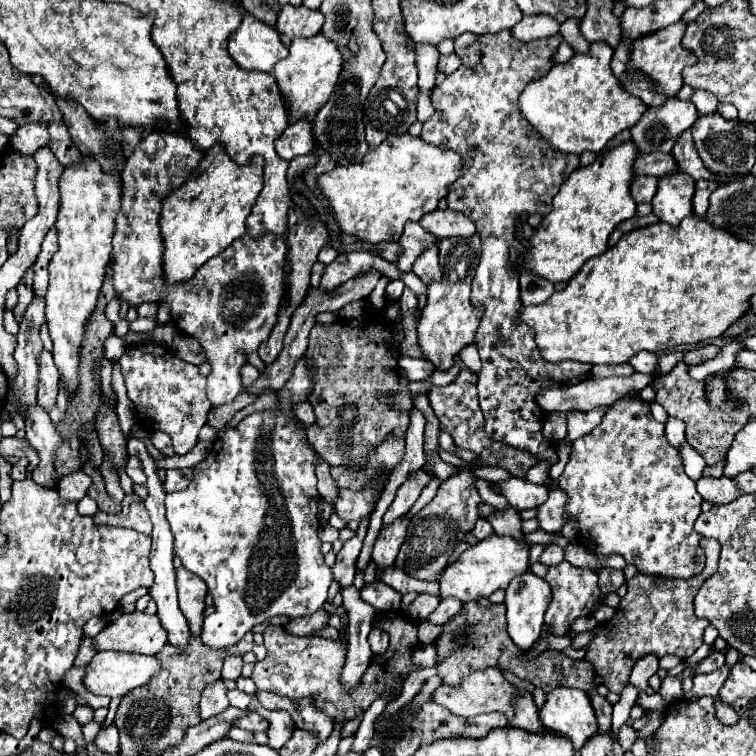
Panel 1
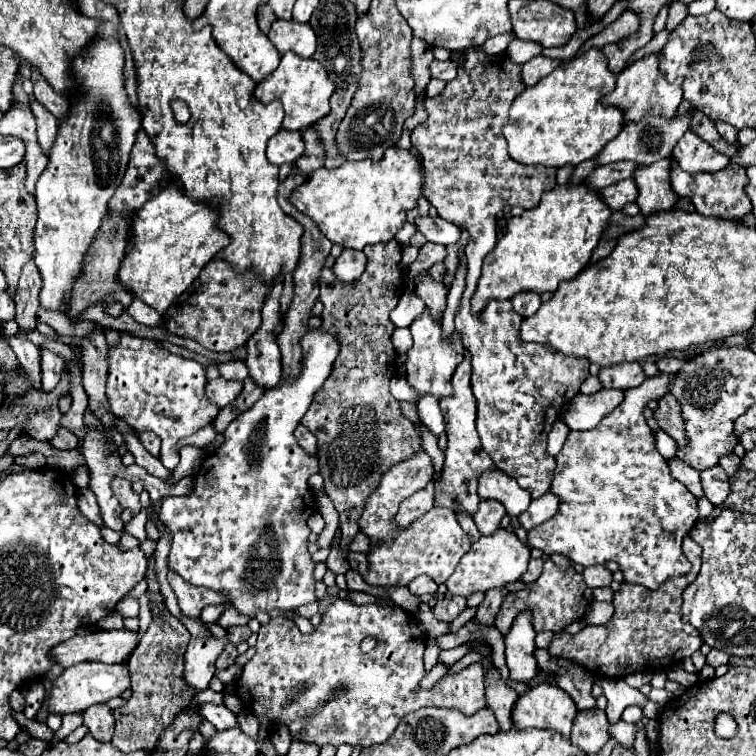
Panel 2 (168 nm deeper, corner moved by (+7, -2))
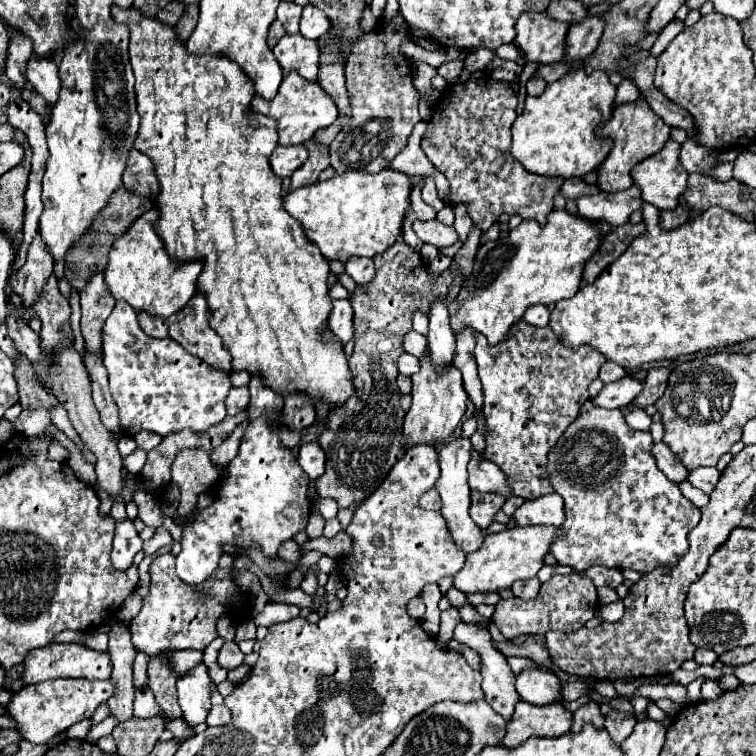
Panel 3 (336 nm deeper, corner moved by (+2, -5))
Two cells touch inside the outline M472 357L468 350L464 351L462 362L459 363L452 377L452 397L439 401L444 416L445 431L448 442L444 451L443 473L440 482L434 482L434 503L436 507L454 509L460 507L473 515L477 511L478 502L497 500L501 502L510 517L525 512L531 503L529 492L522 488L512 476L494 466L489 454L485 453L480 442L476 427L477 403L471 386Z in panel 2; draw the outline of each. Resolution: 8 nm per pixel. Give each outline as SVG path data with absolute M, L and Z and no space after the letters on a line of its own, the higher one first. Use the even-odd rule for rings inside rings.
M468 350L464 351L462 362L459 363L452 377L452 397L445 397L439 401L444 416L445 431L448 442L444 451L443 473L440 482L434 482L434 503L436 507L454 509L460 507L473 515L480 502L477 493L478 475L494 466L489 454L485 453L480 442L476 427L477 403L471 386L472 357Z
M497 467L483 471L478 475L477 483L479 499L501 502L510 517L518 517L531 503L529 492L522 488L512 476Z

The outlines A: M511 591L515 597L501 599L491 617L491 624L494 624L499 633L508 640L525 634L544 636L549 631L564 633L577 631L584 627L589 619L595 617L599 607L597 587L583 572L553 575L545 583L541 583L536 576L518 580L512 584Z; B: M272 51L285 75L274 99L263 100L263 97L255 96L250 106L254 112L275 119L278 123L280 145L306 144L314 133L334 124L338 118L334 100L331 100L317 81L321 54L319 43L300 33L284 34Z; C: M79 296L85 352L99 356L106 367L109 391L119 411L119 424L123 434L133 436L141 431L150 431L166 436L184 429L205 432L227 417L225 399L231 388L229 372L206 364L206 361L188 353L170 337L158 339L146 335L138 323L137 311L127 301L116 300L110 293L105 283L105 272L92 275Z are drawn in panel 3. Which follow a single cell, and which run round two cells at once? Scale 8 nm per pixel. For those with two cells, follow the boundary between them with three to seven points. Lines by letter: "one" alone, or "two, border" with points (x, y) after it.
A: two, border (542, 583), (538, 591), (529, 599), (520, 599), (515, 596)
B: two, border (285, 74), (288, 71), (296, 71), (307, 79), (316, 80)
C: two, border (116, 300), (102, 325), (102, 354), (99, 356)

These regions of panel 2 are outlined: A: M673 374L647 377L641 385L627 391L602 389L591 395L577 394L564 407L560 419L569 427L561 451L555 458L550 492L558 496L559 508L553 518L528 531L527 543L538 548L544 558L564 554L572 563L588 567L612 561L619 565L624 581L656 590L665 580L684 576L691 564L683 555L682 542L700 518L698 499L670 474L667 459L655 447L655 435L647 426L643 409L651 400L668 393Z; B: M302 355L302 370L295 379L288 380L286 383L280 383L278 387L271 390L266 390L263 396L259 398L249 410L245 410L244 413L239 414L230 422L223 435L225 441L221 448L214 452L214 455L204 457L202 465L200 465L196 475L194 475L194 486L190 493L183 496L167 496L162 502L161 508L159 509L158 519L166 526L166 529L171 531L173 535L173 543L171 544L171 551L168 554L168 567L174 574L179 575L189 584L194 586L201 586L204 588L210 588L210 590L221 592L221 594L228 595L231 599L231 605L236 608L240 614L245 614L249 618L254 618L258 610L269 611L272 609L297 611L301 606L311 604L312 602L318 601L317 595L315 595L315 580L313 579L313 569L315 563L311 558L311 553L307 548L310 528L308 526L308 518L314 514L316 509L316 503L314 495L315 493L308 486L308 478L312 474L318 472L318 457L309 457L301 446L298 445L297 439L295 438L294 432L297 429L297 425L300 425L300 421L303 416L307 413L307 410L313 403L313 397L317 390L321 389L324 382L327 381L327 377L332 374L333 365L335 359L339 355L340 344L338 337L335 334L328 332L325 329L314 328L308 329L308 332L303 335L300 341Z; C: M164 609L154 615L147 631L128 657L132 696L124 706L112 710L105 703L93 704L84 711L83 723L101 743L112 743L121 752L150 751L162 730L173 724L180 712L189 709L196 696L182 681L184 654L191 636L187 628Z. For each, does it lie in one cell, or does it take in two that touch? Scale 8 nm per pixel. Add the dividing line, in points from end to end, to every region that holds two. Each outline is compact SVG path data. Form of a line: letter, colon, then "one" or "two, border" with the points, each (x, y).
A: two, border (624, 391), (622, 400), (592, 427), (570, 431)
B: one
C: two, border (114, 710), (112, 713), (115, 717), (115, 724), (110, 739), (111, 742)

